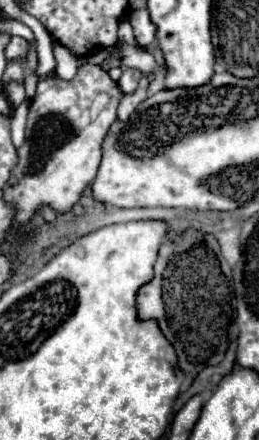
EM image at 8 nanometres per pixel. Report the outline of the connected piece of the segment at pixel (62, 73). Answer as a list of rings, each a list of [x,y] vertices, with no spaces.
[[[52,43],[52,53],[56,59],[56,75],[62,79],[72,79],[78,71],[78,63],[84,63],[84,59],[74,59],[74,55],[70,55],[70,51],[66,51],[66,47],[62,47],[60,43]]]

